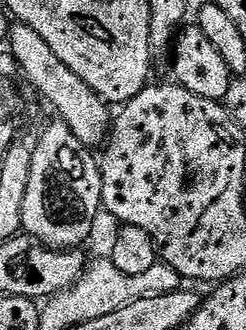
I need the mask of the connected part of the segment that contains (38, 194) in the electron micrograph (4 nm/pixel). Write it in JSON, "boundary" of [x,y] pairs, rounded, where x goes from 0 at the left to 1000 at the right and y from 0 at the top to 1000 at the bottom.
{"boundary":[[[211,367],[211,382],[175,394],[159,433],[138,433],[126,470],[134,509],[118,521],[118,570],[102,582],[93,633],[93,697],[154,733],[211,752],[321,752],[370,709],[386,685],[386,658],[411,648],[419,621],[419,518],[398,476],[378,470],[374,445],[329,436],[297,400],[256,370]]]}

